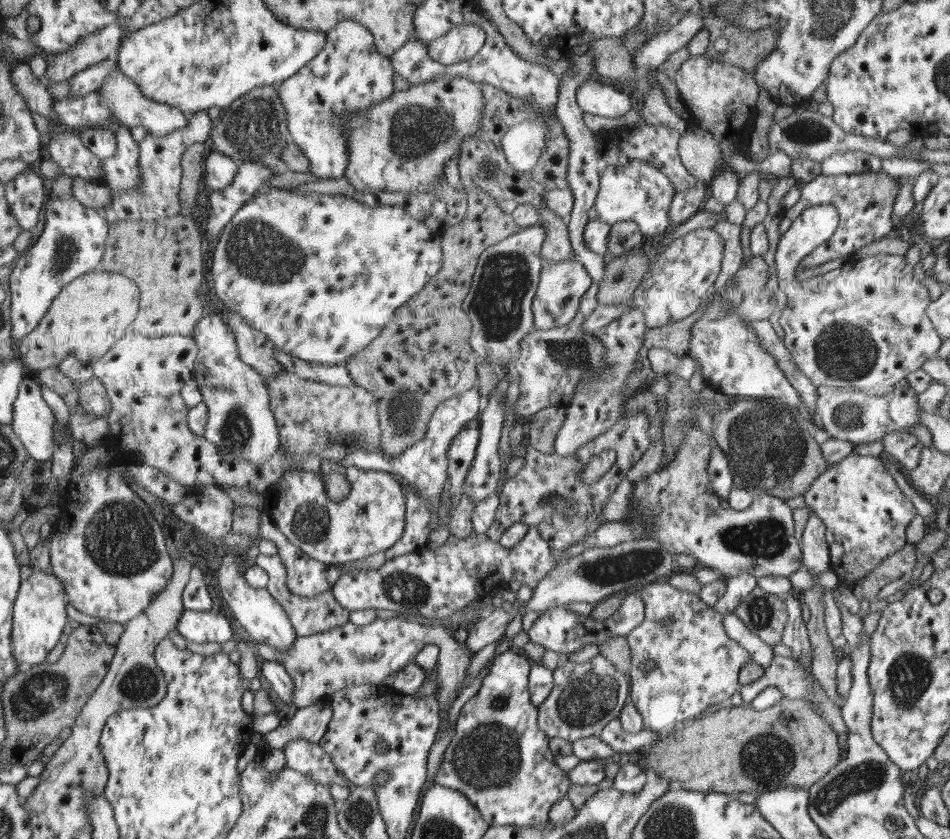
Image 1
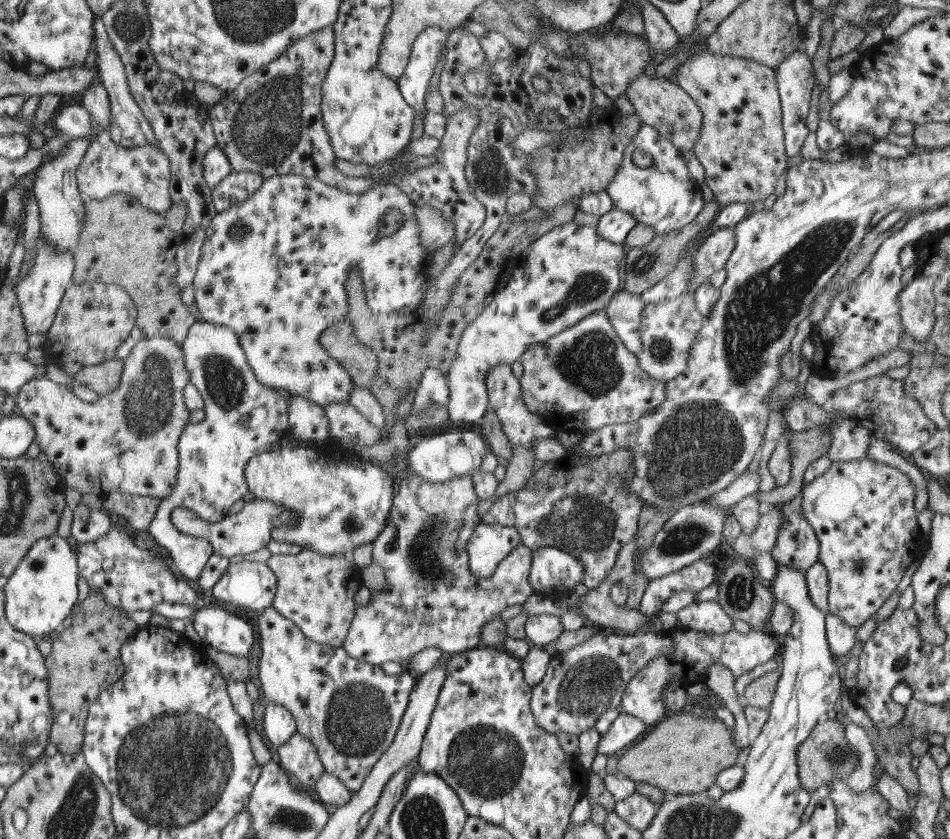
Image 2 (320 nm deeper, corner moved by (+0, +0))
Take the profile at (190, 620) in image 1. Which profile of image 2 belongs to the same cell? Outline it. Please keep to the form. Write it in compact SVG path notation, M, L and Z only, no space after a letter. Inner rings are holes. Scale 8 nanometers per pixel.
M222 608L194 612L193 625L201 640L220 652L244 658L254 646L254 630L242 618Z

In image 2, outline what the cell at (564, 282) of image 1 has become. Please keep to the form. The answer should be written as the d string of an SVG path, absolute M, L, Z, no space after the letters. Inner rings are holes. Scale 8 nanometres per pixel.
M573 220L551 228L531 242L511 270L512 278L506 281L491 305L467 327L460 339L458 358L446 376L450 421L473 423L484 416L486 406L490 403L486 382L492 366L503 362L511 365L528 351L531 344L552 339L552 336L574 327L592 313L608 307L612 297L622 290L622 264L626 249L625 244L616 244L600 236L597 226L578 225Z

